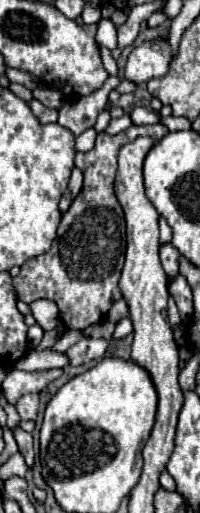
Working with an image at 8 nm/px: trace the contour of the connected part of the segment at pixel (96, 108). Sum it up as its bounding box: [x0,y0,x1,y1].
[58,77,120,137]

